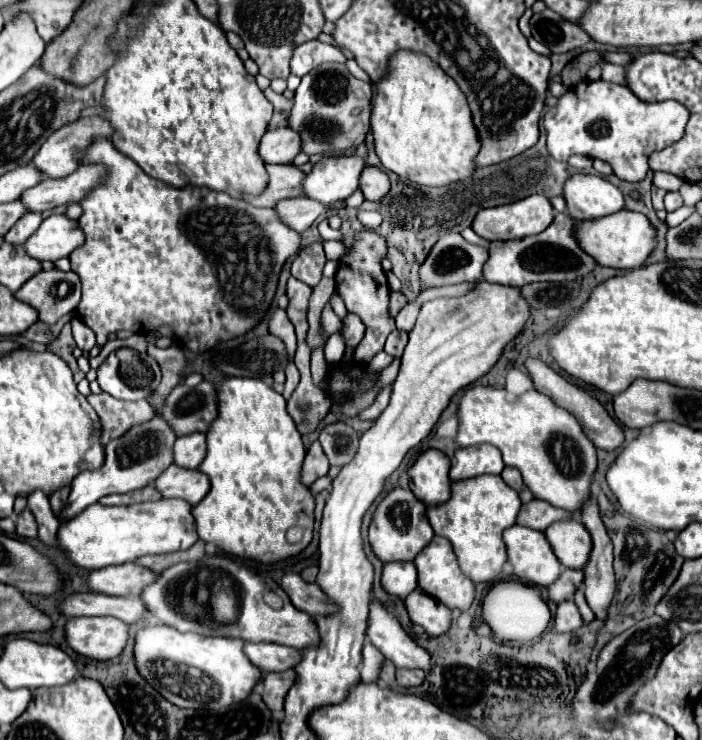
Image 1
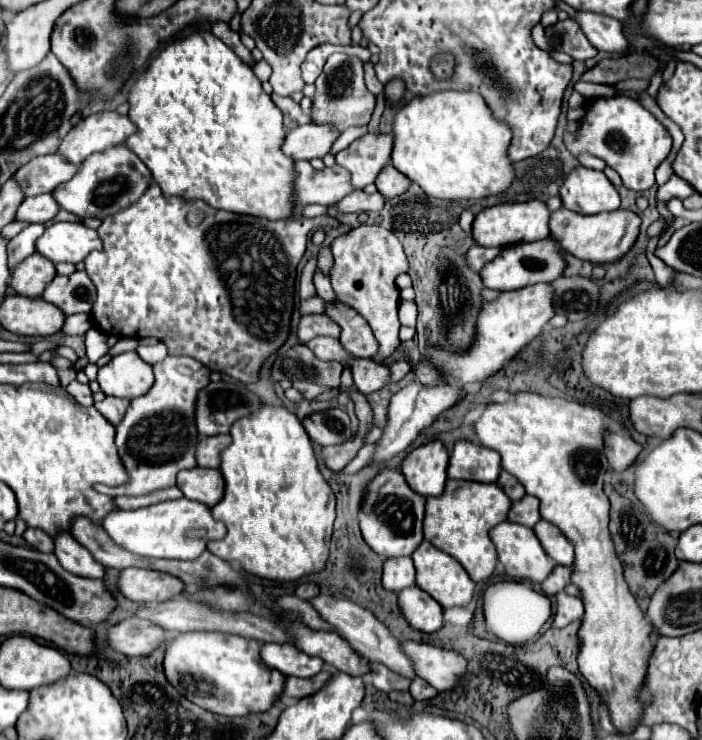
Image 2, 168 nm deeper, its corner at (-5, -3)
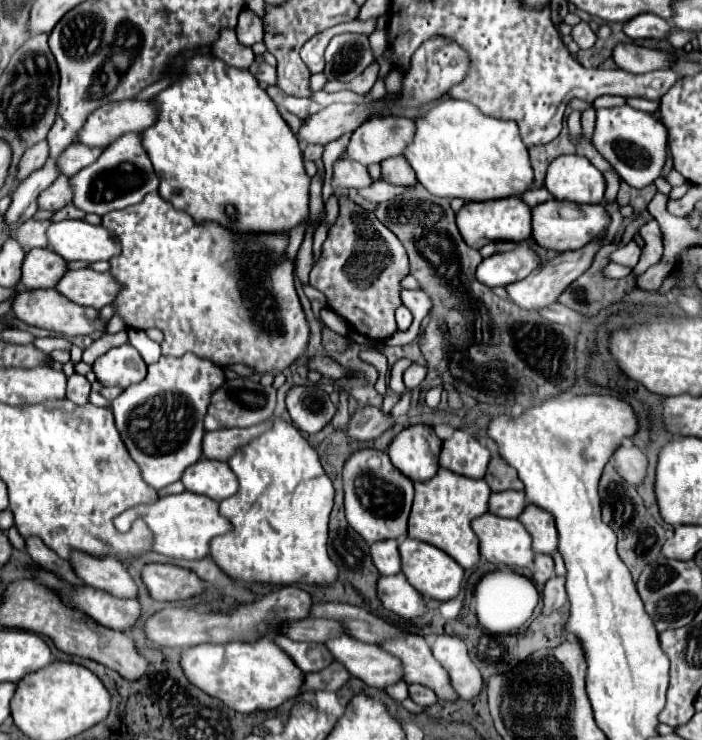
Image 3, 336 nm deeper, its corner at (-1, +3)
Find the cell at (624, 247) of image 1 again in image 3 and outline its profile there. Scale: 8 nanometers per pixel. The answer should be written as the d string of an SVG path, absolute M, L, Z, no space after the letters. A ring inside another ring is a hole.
M549 199L537 207L533 207L533 239L545 247L559 253L583 249L587 243L601 237L611 223L609 213L603 205L579 205L559 199Z

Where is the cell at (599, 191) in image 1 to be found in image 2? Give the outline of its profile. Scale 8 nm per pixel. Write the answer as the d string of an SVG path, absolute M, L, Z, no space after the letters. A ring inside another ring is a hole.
M575 167L559 187L563 205L581 215L597 215L619 209L619 193L603 171Z

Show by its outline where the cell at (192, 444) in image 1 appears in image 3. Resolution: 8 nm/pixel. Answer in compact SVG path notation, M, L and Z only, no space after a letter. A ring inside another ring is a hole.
M259 423L255 427L245 427L245 429L233 427L233 429L219 429L219 431L213 431L213 433L205 433L203 457L227 461L237 447L247 445L253 437L257 437L265 429L269 429L269 423Z

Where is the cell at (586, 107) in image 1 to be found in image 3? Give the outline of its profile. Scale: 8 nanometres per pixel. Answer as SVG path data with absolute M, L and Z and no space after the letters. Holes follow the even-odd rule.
M627 103L621 107L597 109L597 123L591 141L619 173L619 177L631 187L647 187L661 175L667 157L667 129L651 113L633 109Z

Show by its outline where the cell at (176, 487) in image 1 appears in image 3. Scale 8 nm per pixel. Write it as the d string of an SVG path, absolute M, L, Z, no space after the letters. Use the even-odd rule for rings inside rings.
M199 459L185 469L181 477L187 491L205 495L213 501L223 501L237 491L237 477L225 461Z

